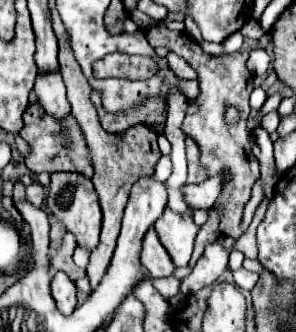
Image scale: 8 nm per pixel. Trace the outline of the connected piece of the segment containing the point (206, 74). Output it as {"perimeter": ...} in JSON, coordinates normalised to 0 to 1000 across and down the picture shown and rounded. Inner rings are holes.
{"perimeter":[[[527,75],[520,111],[527,111],[527,130],[574,142],[588,160],[622,172],[669,220],[676,286],[655,304],[676,316],[676,334],[662,346],[642,346],[622,358],[615,395],[628,407],[655,413],[655,425],[669,431],[676,461],[682,461],[682,497],[703,509],[709,533],[743,521],[757,503],[770,503],[784,515],[791,539],[757,563],[730,617],[764,623],[757,654],[743,666],[750,708],[777,708],[777,714],[804,720],[824,617],[845,599],[845,575],[851,575],[858,545],[878,533],[878,497],[872,497],[872,479],[851,467],[851,449],[845,449],[851,425],[845,425],[845,407],[831,395],[831,358],[845,340],[838,298],[851,280],[851,250],[858,250],[858,232],[831,202],[838,154],[804,154],[804,160],[784,160],[770,172],[716,172],[716,166],[689,160],[682,142],[628,102],[574,93],[561,75]],[[770,316],[791,316],[811,328],[811,364],[797,377],[764,377],[764,364],[757,364],[757,334]]]}

